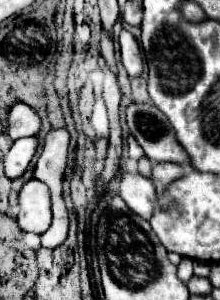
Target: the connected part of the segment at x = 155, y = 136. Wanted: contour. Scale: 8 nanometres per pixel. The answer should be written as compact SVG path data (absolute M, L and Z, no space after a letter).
M132 103L126 109L126 123L152 163L174 161L178 165L190 165L190 157L182 151L178 139L174 139L170 121L166 121L166 115L154 103Z

